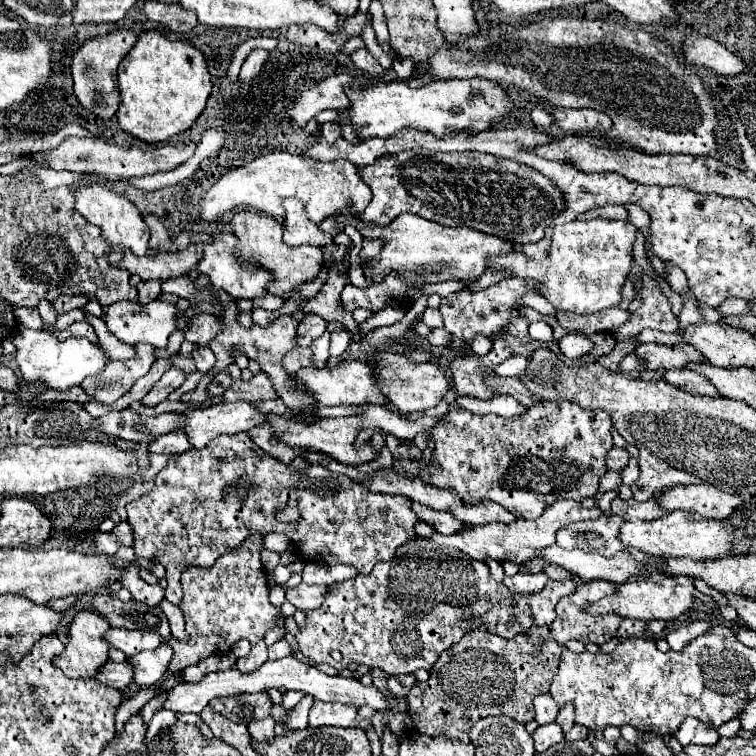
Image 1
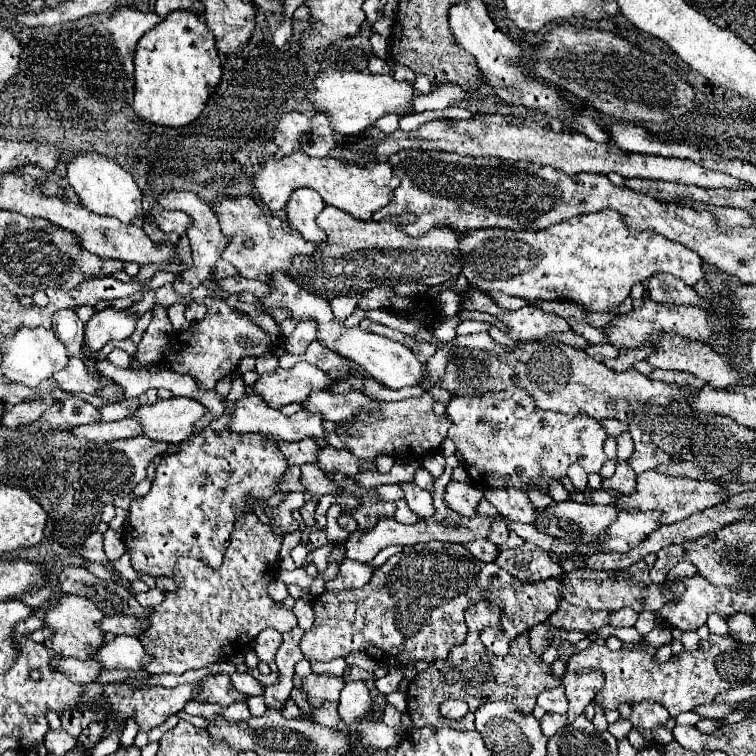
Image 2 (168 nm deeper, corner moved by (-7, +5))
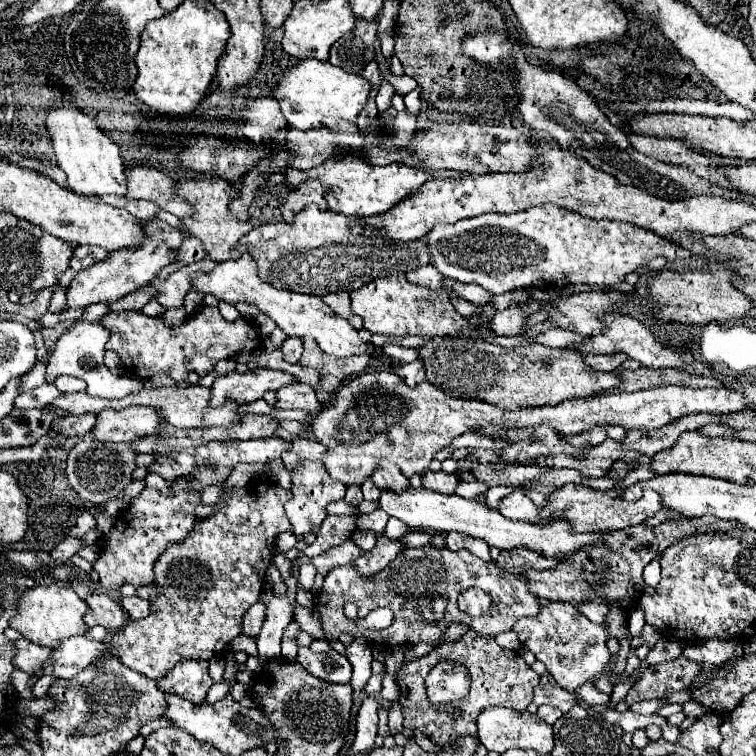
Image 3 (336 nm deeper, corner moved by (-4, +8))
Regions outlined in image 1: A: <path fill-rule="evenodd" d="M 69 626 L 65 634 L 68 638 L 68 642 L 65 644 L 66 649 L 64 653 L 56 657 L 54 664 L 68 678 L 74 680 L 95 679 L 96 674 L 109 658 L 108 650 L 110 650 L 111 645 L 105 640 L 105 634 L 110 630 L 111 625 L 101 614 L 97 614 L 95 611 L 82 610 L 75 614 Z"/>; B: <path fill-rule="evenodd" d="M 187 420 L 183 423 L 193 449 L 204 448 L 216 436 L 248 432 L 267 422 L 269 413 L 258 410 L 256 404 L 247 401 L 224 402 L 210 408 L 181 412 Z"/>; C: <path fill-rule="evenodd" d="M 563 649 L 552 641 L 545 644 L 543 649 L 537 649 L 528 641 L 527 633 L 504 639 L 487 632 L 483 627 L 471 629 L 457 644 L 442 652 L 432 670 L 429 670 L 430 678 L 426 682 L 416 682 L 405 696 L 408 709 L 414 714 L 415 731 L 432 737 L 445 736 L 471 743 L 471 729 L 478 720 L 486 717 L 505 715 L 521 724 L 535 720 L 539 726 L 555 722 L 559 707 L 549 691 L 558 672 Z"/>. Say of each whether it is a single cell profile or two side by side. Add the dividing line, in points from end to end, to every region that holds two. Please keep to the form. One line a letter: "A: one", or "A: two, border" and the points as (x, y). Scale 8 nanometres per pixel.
A: one
B: one
C: two, border (548, 693), (540, 693), (532, 701), (535, 719)

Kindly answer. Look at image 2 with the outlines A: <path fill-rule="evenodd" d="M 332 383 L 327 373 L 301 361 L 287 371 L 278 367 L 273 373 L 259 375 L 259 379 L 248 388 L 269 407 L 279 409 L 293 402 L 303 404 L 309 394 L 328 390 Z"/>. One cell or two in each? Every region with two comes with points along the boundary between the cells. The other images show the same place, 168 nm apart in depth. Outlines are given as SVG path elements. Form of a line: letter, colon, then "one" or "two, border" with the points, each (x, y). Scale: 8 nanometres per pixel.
A: one

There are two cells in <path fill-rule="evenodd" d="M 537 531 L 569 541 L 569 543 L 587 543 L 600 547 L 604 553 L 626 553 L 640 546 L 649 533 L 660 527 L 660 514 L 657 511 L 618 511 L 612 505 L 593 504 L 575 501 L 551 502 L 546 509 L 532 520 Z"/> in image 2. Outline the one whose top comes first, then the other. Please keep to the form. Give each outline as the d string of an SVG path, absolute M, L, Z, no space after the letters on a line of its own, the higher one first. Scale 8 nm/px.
M592 500L587 503L577 503L575 501L561 501L561 503L551 502L546 509L532 520L532 525L537 531L552 535L569 541L569 543L587 543L595 545L600 535L608 530L611 522L617 518L618 509L612 505L593 504Z
M618 511L617 518L600 535L595 545L604 553L626 553L640 546L657 527L660 527L657 511Z

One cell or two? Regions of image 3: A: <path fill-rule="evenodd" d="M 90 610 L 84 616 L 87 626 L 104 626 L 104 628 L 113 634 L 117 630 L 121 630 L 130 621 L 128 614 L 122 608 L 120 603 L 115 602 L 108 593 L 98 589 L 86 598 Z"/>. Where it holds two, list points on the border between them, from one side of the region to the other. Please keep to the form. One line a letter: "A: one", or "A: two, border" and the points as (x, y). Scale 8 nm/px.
A: one

